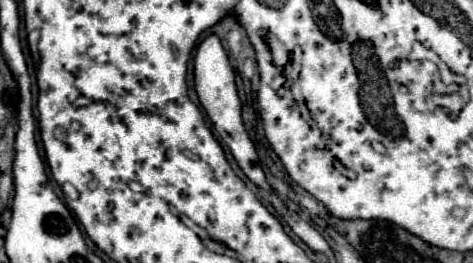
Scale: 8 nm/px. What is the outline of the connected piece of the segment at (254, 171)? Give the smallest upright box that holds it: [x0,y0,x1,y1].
[194,35,266,189]

